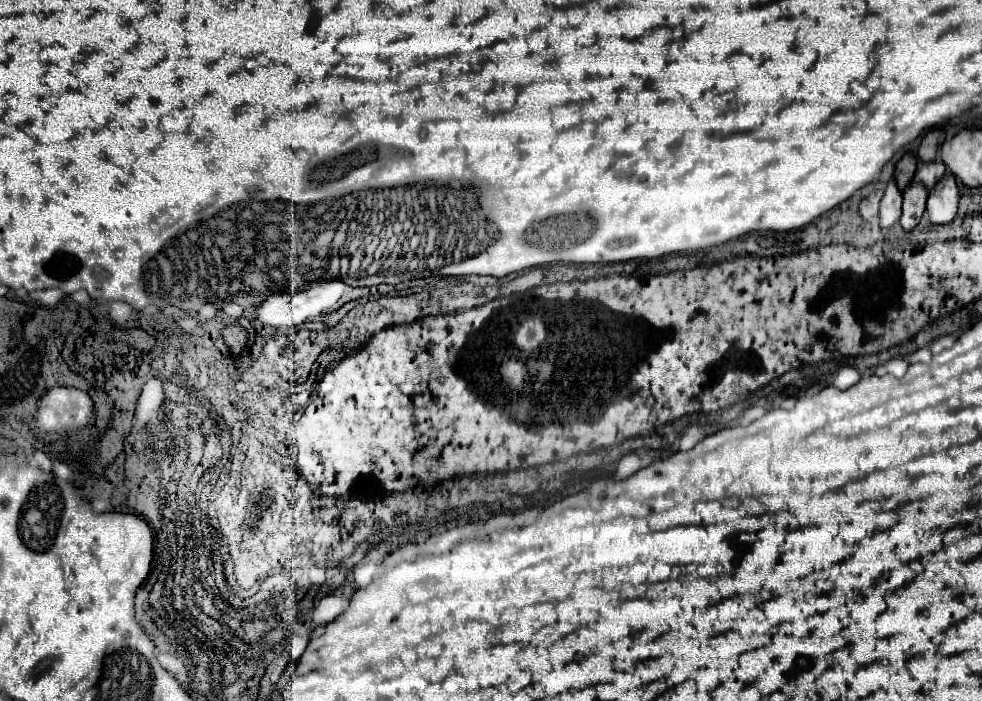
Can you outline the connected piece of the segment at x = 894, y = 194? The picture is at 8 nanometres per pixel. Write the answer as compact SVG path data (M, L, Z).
M894 180L888 182L884 198L880 202L880 228L888 230L892 228L902 216L902 192L894 184Z

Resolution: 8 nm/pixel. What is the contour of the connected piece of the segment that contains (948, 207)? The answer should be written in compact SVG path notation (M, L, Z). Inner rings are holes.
M946 172L944 178L930 190L928 196L928 218L932 224L948 224L958 210L958 184L956 178Z

